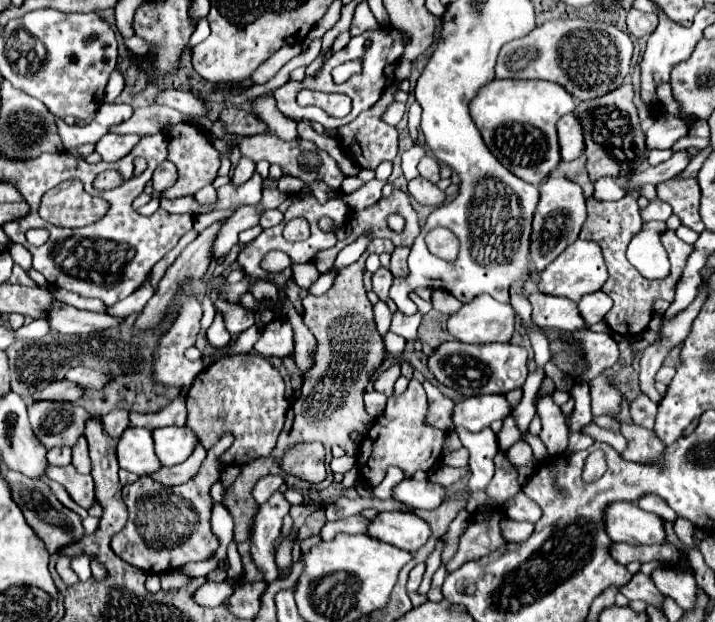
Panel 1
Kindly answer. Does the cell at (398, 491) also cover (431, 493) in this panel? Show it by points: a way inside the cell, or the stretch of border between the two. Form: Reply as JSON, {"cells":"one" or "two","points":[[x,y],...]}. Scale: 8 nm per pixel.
{"cells":"one","points":[[415,497]]}

